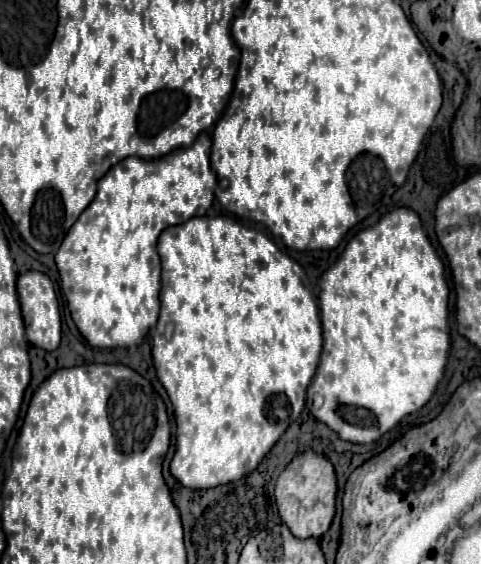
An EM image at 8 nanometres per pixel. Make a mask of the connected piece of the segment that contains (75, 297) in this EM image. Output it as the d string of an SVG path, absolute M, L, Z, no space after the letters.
M203 132L201 136L197 136L197 140L195 140L193 146L175 150L175 152L171 152L165 158L159 158L159 160L125 158L121 164L117 164L117 166L113 166L109 170L109 176L105 176L105 180L101 180L93 204L81 214L81 218L73 226L73 232L69 232L69 236L65 236L59 252L55 254L55 262L57 262L59 274L61 274L61 288L63 288L63 294L67 298L67 306L69 306L73 322L77 324L79 332L85 336L85 340L91 346L95 346L95 348L129 348L129 346L139 346L139 344L145 342L147 332L157 324L157 320L159 320L159 308L161 308L161 300L159 300L159 292L161 292L161 260L159 260L159 252L157 252L157 240L159 240L159 234L165 228L183 224L187 218L205 216L207 210L211 208L213 198L215 198L215 190L217 190L217 176L211 170L209 152L211 152L211 138L209 138L209 134Z

